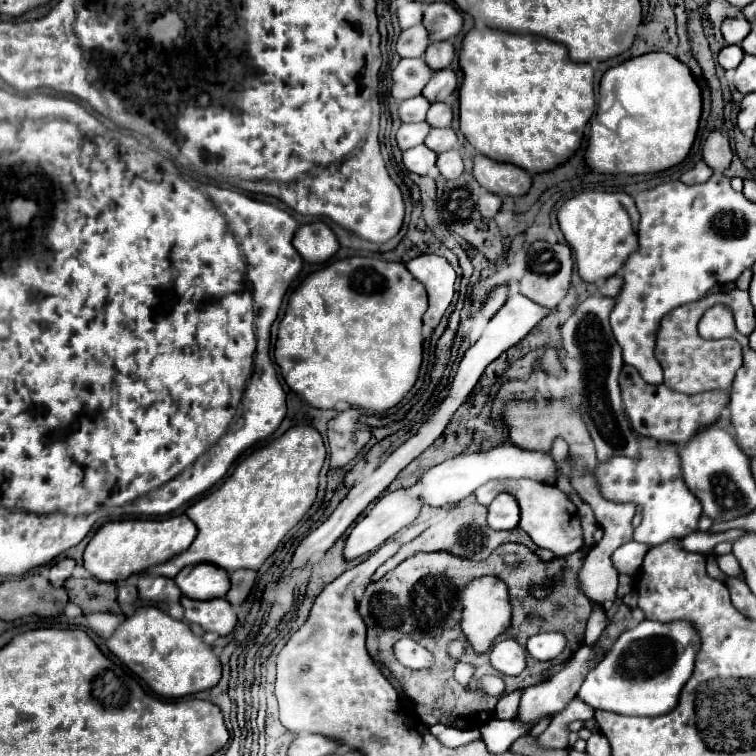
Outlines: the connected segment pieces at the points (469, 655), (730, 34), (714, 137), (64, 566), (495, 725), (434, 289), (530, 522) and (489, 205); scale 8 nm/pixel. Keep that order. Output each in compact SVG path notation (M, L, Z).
M467 645L467 653L465 653L463 661L475 665L475 669L477 669L477 671L475 671L475 677L481 677L481 675L485 675L485 673L495 673L493 667L491 667L491 663L489 663L489 653L475 653L475 651L471 649L471 645Z
M737 15L737 17L727 17L721 25L721 31L723 31L723 37L727 43L739 45L749 35L751 25L749 25L749 21L745 21L743 15Z
M715 131L709 135L709 139L705 141L705 147L703 147L703 161L713 171L719 171L719 173L723 173L731 165L733 151L731 151L731 145L729 145L729 139L725 133Z
M61 559L59 563L55 563L55 565L51 567L51 571L49 571L49 581L51 581L51 583L63 583L63 581L67 581L67 579L71 577L73 569L75 569L75 561L73 561L73 559Z
M489 719L485 725L479 727L483 741L491 753L503 753L507 751L519 737L527 735L533 729L533 723L523 721L501 721L501 719Z
M429 253L411 259L405 267L419 283L423 283L427 291L429 309L423 315L423 323L427 329L435 329L453 301L455 269L449 265L445 257Z
M489 481L475 491L475 497L481 505L487 507L495 499L495 495L501 491L507 491L513 497L517 497L521 507L521 529L533 539L537 547L549 549L557 557L567 557L583 547L583 535L581 535L577 509L561 489L535 485L533 481Z
M481 193L477 207L479 207L479 213L485 219L493 219L499 213L499 209L501 209L501 197L493 195L493 193Z

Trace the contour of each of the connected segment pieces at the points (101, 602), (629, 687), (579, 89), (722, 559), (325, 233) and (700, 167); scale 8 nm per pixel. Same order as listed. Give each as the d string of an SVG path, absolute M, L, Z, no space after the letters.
M69 579L65 583L65 589L69 593L69 601L77 601L83 613L95 613L95 611L109 611L109 613L121 613L115 601L115 585L113 583L95 583L85 581L79 583L79 579Z
M645 619L637 627L621 633L603 661L589 671L577 697L593 709L621 715L657 717L671 713L677 707L683 685L693 673L697 649L699 637L687 621L659 623Z
M471 29L461 47L463 85L459 91L459 129L485 157L517 165L531 175L565 165L581 147L585 125L595 113L593 67L569 59L565 45L541 35L513 35L493 29Z
M713 551L709 553L709 555L713 555L715 559L717 559L717 565L719 565L719 569L727 575L727 577L737 577L737 579L745 579L745 573L743 573L743 569L739 569L741 565L737 563L737 559L729 553L729 555L715 555Z
M321 221L299 227L293 245L307 263L325 263L339 251L335 233Z
M699 161L693 169L689 169L687 173L681 175L681 181L687 185L695 185L695 183L705 183L711 175L713 175L713 171L703 161Z

